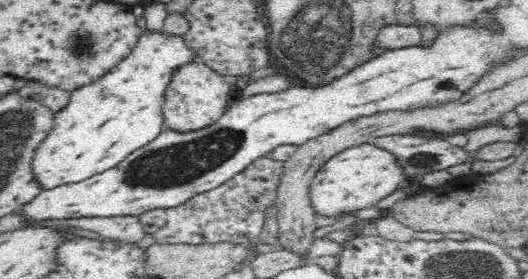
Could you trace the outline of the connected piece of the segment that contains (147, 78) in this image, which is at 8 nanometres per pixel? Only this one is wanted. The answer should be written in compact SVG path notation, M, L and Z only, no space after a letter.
M143 31L143 35L138 39L137 45L133 48L133 51L125 58L122 59L117 66L114 66L109 73L101 76L96 82L89 85L80 87L71 92L69 103L67 107L61 109L54 114L54 124L51 131L47 134L47 137L41 142L41 145L37 147L33 159L31 159L31 170L33 170L33 178L39 182L39 188L41 190L50 190L59 187L61 184L70 184L89 179L94 175L107 171L117 164L120 164L128 155L131 155L133 151L151 143L161 131L163 131L163 113L161 113L161 105L164 103L165 91L167 89L169 81L171 81L171 75L182 66L185 66L189 61L196 59L195 52L185 46L185 40L182 36L165 36L161 32L149 32Z

